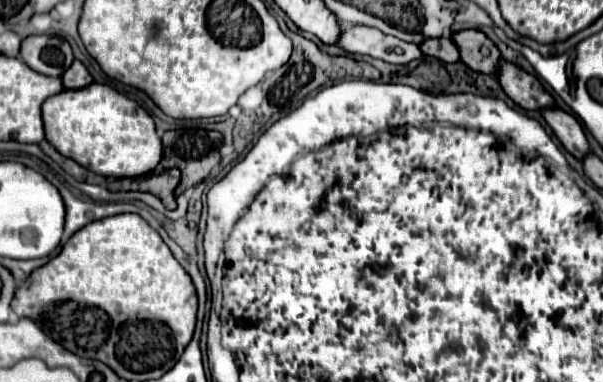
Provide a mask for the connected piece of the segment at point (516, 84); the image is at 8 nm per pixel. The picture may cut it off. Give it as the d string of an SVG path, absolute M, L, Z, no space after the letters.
M499 60L497 80L505 94L525 110L543 110L553 106L553 96L543 88L539 78L511 62Z

